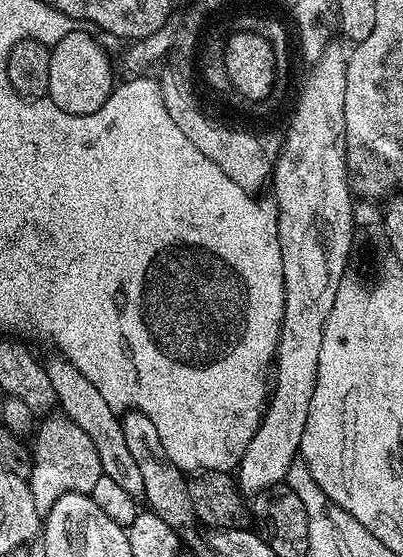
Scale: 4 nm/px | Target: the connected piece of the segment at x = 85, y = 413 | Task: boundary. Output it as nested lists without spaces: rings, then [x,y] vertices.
[[[54,355],[49,362],[45,362],[45,369],[54,387],[56,400],[61,412],[86,435],[93,440],[94,449],[98,453],[99,462],[102,465],[102,475],[113,479],[114,483],[120,484],[127,492],[135,497],[141,496],[144,492],[142,483],[142,471],[130,452],[130,447],[123,438],[121,421],[117,410],[110,407],[106,399],[98,392],[98,387],[87,379],[82,371],[74,367],[72,363],[59,355]]]

